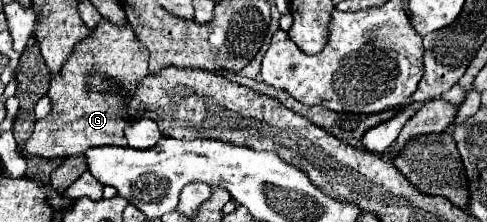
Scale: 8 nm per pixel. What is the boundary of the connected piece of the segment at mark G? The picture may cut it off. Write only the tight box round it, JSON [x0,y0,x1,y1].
[25,19,149,157]

